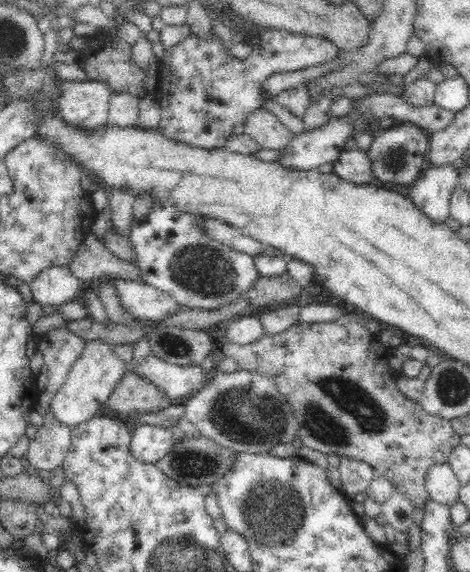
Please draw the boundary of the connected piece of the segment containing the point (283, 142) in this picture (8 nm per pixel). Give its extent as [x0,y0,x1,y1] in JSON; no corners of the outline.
[244,108,294,151]

